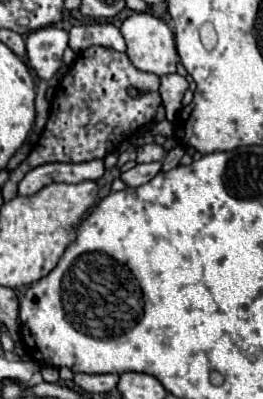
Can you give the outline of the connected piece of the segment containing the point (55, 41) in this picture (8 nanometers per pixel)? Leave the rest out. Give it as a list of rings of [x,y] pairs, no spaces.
[[[41,27],[25,39],[29,65],[39,79],[49,81],[63,67],[63,51],[67,47],[67,31],[57,27]]]

